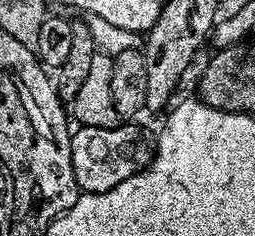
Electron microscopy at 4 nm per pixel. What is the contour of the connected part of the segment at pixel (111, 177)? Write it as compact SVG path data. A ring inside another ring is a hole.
M121 122L115 128L80 126L70 135L71 170L82 193L106 192L148 168L155 155L154 141L149 141L144 130L133 124L136 123Z

